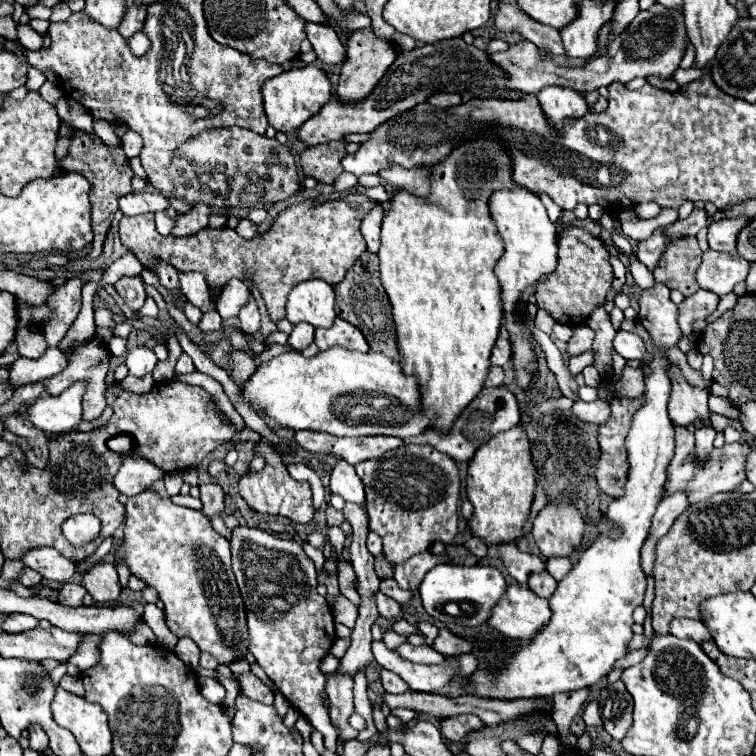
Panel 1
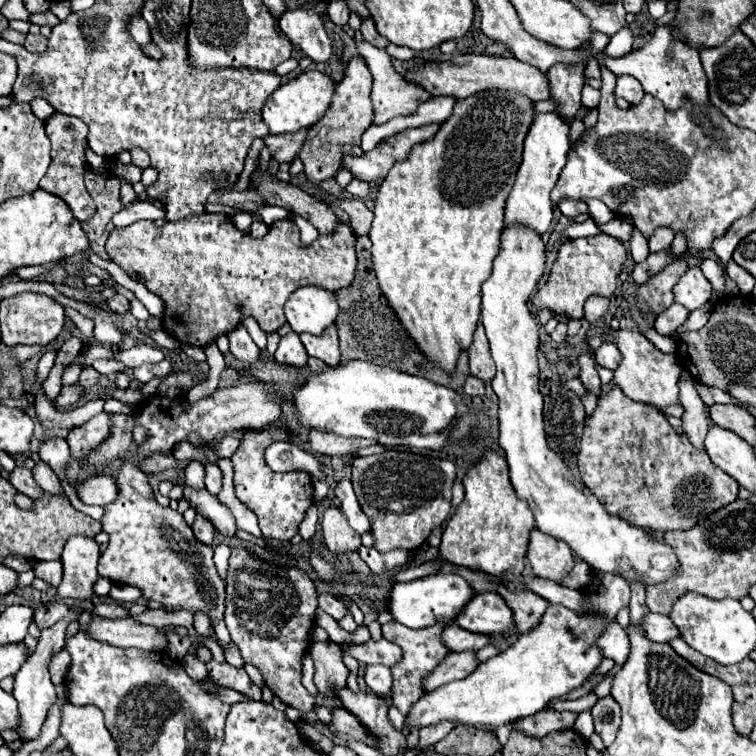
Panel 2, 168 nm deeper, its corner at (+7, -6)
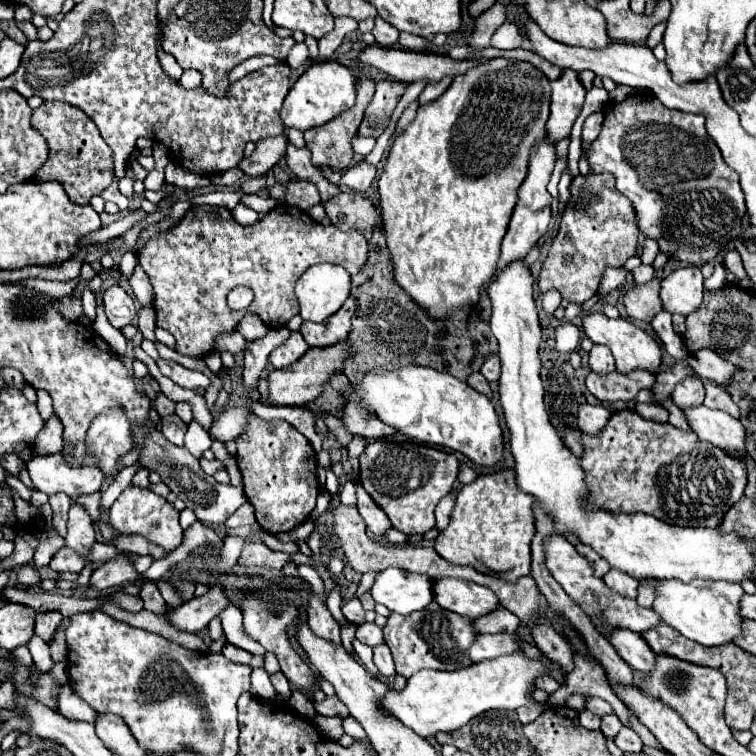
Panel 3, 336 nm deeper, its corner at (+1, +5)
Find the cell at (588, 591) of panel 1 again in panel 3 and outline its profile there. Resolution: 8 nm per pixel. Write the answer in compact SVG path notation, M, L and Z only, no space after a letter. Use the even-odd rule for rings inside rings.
M523 653L501 655L451 673L423 669L407 679L403 691L389 689L387 695L379 699L379 707L421 737L431 737L439 731L451 733L489 709L517 709L521 705L549 708L549 704L533 701L529 697L529 691L535 687L533 679L541 673L547 673L547 667Z

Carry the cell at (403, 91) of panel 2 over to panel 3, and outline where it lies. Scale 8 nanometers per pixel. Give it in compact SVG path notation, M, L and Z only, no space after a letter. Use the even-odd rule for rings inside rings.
M379 81L375 95L365 111L365 117L359 125L359 135L361 137L373 137L377 139L385 129L387 129L387 121L391 119L399 97L405 93L405 85L397 83L397 81Z

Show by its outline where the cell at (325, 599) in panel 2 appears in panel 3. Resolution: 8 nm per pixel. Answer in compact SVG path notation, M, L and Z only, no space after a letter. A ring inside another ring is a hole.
M351 599L347 605L343 605L343 615L345 615L345 619L349 619L357 625L365 623L365 609L361 607L359 599Z

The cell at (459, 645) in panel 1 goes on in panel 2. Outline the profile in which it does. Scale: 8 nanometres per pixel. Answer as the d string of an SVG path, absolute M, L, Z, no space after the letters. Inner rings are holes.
M449 624L443 630L441 640L443 640L443 644L447 646L449 652L465 652L465 650L477 652L483 646L487 646L487 642L489 642L487 636L481 636L481 634L473 634L469 630L463 630L457 624Z

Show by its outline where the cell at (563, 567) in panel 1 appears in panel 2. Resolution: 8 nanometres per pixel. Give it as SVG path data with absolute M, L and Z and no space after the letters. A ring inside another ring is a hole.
M577 562L577 564L573 566L573 570L569 572L569 576L563 580L563 584L569 586L569 588L581 590L581 586L587 586L585 582L589 580L589 572L591 572L591 568L589 568L585 562Z

